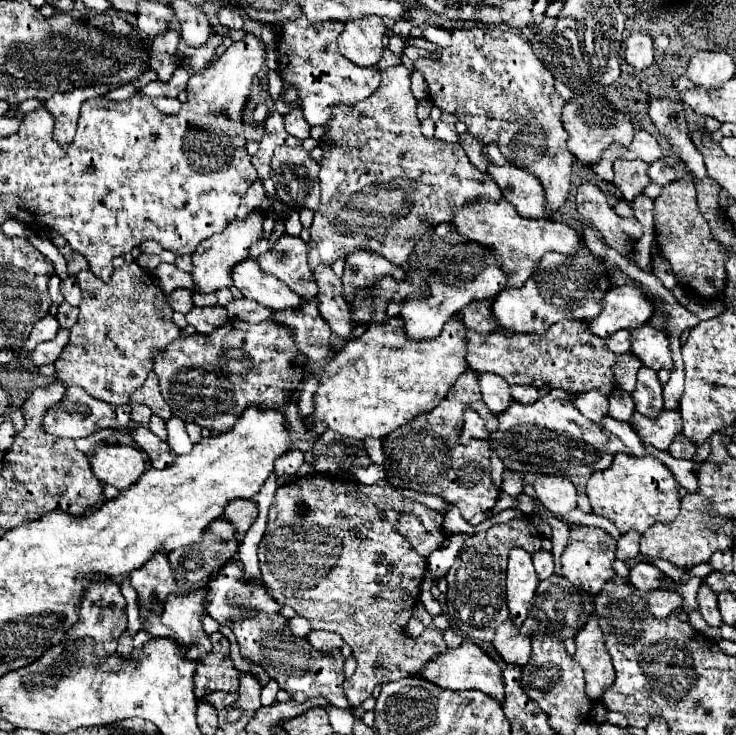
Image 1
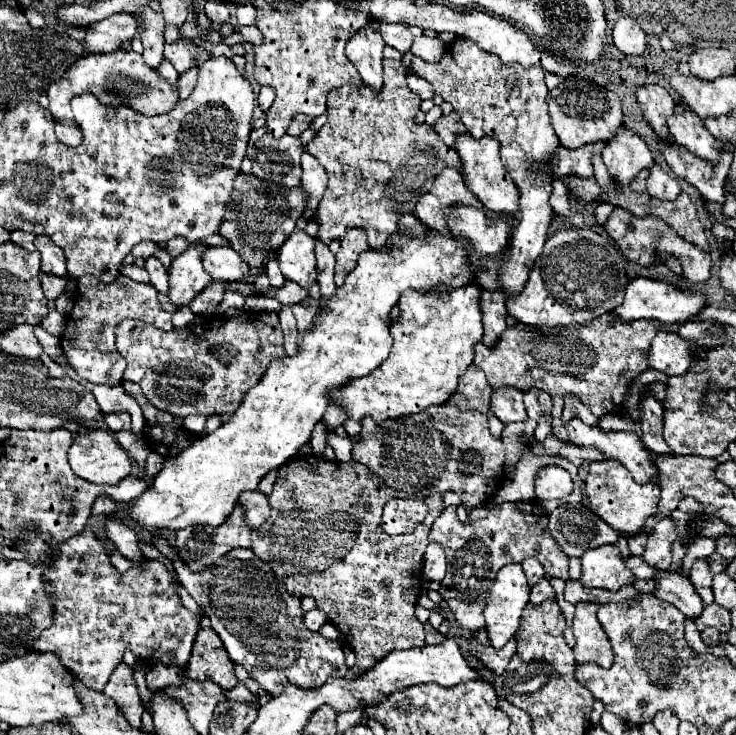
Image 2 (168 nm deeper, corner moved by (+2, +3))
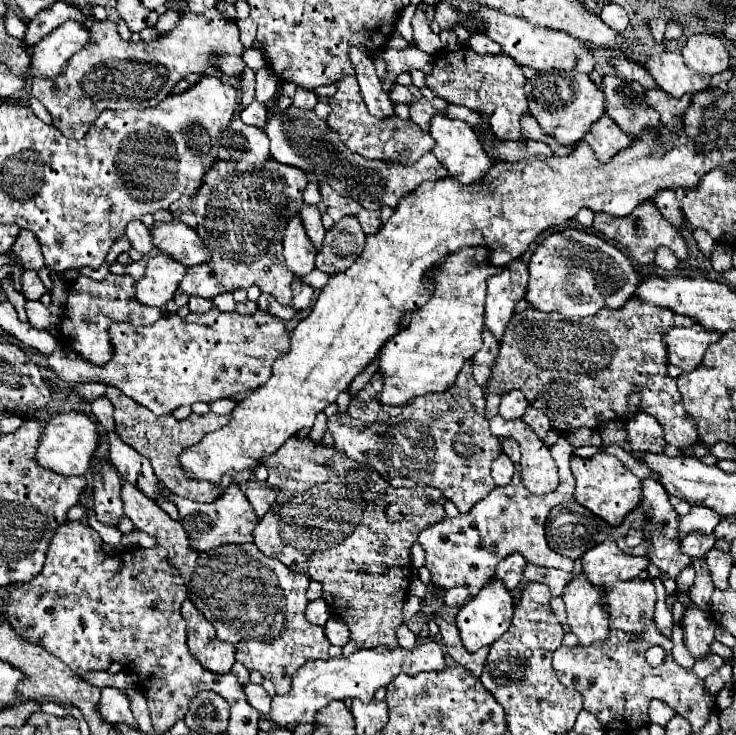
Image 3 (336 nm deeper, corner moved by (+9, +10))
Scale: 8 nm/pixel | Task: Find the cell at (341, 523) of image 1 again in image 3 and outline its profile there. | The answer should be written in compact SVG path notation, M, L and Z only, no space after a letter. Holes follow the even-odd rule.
M297 437L293 441L285 441L285 445L281 445L281 449L273 453L269 461L265 461L265 467L269 469L267 483L279 489L279 493L269 513L255 525L253 543L259 547L259 551L283 561L293 571L307 573L311 581L319 581L323 585L323 599L327 601L331 613L341 617L351 631L351 639L343 647L345 657L375 645L399 645L397 627L403 625L401 611L407 599L405 589L409 589L409 575L405 573L413 571L409 549L425 525L431 525L445 515L443 493L435 487L395 489L383 481L375 469L345 457L345 453L337 451L335 447L315 445L309 439L299 441ZM399 499L407 499L411 511L403 521L387 523L385 505Z

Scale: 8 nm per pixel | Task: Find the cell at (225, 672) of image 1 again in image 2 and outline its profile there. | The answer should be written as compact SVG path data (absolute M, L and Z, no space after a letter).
M206 616L200 620L200 632L194 640L192 656L184 674L192 680L212 680L224 690L230 690L238 682L234 676L234 662L228 658L220 636L212 630Z

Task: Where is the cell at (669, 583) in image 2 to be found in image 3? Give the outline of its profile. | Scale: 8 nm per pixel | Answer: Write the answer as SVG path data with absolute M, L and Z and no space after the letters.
M691 605L685 607L683 619L681 619L683 631L685 631L685 645L693 653L693 657L705 657L709 655L709 645L715 635L715 621L711 613Z

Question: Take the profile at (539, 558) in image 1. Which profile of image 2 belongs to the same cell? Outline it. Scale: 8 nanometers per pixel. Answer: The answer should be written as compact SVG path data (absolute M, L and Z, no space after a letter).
M526 558L526 560L520 562L520 566L522 566L524 574L528 576L528 586L530 588L536 586L538 580L544 576L544 568L542 568L542 564L536 558Z

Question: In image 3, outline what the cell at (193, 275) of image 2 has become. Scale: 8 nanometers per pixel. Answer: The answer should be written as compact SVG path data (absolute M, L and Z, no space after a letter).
M169 255L151 257L143 279L137 281L137 299L145 305L165 307L165 303L173 299L185 273L187 267Z

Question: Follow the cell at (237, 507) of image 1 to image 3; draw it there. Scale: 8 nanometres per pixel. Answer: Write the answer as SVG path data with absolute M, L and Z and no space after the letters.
M249 479L249 481L245 483L243 491L245 491L245 497L249 499L249 503L253 505L257 517L263 517L263 515L269 511L271 503L275 501L275 491L273 491L265 481Z

